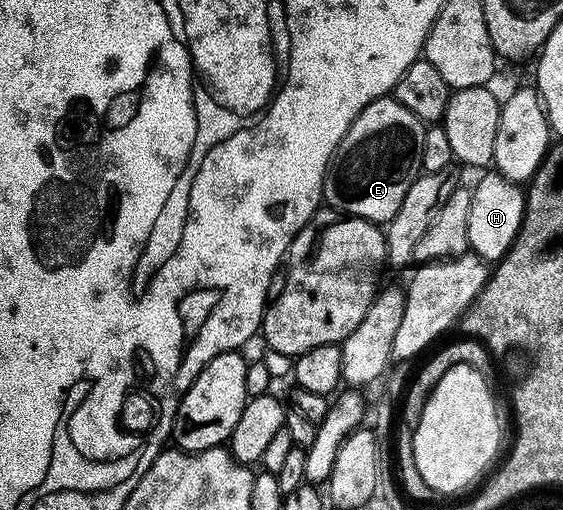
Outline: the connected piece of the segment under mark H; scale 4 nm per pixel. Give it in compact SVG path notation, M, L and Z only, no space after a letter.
M487 172L480 178L483 179L473 186L473 208L469 212L471 250L484 262L498 264L519 238L527 214L527 196L520 183L511 182L498 172Z

